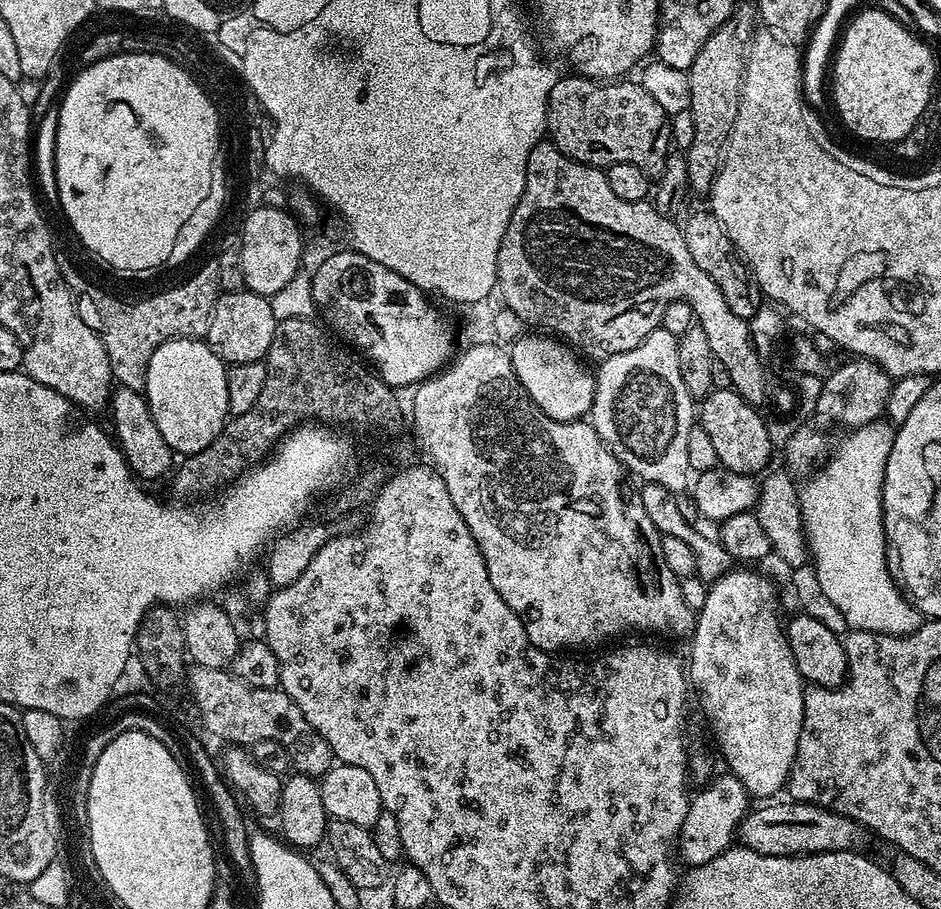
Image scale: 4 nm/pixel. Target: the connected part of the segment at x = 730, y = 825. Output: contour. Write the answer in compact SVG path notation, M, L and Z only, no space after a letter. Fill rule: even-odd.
M731 774L717 775L703 785L700 793L691 797L688 813L680 827L678 837L678 856L688 863L688 866L705 864L727 848L733 847L738 836L738 829L749 811L750 797L748 792L738 782L738 778ZM717 779L717 780L716 780ZM733 839L733 840L732 840Z

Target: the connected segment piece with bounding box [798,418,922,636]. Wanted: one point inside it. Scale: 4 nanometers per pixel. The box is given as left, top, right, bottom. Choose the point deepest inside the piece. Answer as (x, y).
(842, 504)

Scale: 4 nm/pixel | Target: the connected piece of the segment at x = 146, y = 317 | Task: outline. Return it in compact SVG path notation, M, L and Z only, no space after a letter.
M63 250L57 251L56 261L63 270L68 287L73 293L78 294L79 303L87 319L91 321L92 329L99 334L102 346L106 346L106 358L110 358L113 381L119 387L129 388L135 392L144 392L148 363L154 350L158 350L158 346L177 338L207 337L212 311L216 300L222 295L220 266L216 262L202 265L196 276L190 277L178 288L168 288L157 296L148 296L145 300L127 304L126 301L115 300L110 293L95 288L90 281L83 280L74 269L68 268L72 260Z

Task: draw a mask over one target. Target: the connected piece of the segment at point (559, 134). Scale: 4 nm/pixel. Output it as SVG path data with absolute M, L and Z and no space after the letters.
M571 74L561 75L554 82L548 99L548 118L546 132L553 144L562 154L574 158L578 162L588 164L591 168L607 170L618 162L630 162L630 166L638 166L647 172L649 177L659 177L664 168L664 159L670 154L668 139L672 136L670 117L667 112L646 94L639 82L621 78L611 82L590 80L586 76Z

